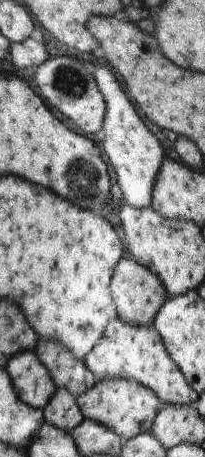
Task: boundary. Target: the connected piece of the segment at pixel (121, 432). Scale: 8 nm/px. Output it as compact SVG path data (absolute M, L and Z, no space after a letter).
M123 377L97 381L92 388L76 395L75 400L87 420L98 422L115 431L123 441L150 431L159 408L164 404L152 389L136 380Z

